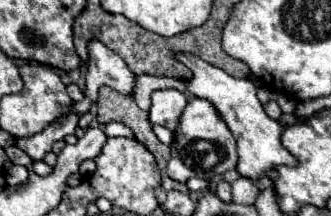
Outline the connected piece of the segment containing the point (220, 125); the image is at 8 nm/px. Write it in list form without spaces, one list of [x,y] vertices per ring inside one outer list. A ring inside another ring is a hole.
[[[193,98],[189,100],[189,104],[185,106],[181,118],[179,118],[179,124],[177,128],[173,130],[173,142],[171,142],[171,160],[167,164],[167,174],[173,178],[173,180],[189,180],[195,176],[195,172],[191,172],[191,168],[187,168],[187,164],[183,164],[181,160],[181,154],[187,154],[187,156],[205,156],[205,152],[201,154],[195,154],[193,150],[195,148],[211,148],[211,158],[207,158],[207,164],[203,164],[201,170],[209,170],[209,178],[217,176],[217,174],[223,174],[231,168],[235,168],[237,164],[237,150],[235,150],[235,138],[233,134],[229,132],[229,128],[225,126],[225,122],[219,118],[219,114],[215,112],[215,108],[207,102],[207,100],[201,100],[201,98]],[[203,140],[211,140],[211,142],[203,142]]]

